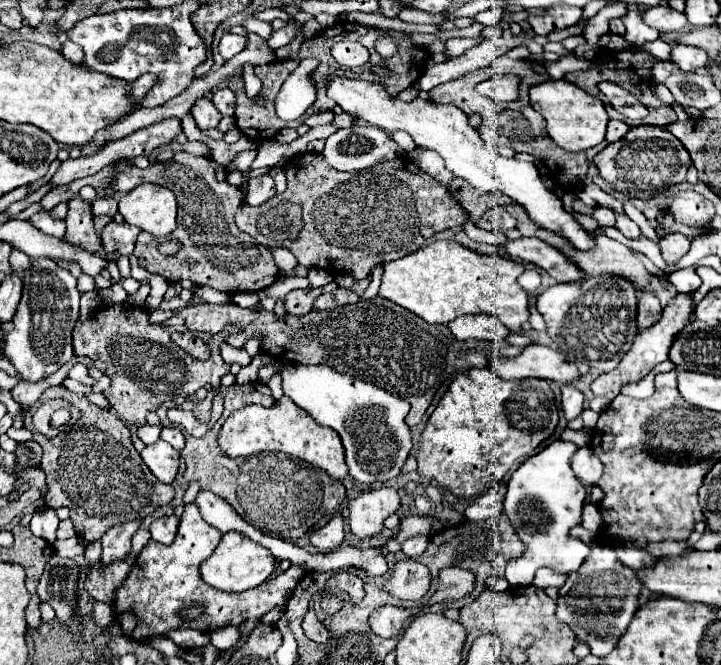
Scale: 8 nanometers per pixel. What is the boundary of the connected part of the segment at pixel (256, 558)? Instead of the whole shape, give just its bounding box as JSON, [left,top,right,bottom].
[201,532,275,592]

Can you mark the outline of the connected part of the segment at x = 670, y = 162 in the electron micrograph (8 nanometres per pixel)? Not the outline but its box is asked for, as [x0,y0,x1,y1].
[593,126,691,198]

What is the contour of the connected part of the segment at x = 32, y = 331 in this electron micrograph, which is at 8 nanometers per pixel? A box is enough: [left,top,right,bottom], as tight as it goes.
[3,258,79,382]

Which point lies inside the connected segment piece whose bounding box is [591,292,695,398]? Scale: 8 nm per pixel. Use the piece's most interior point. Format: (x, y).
(651, 346)

